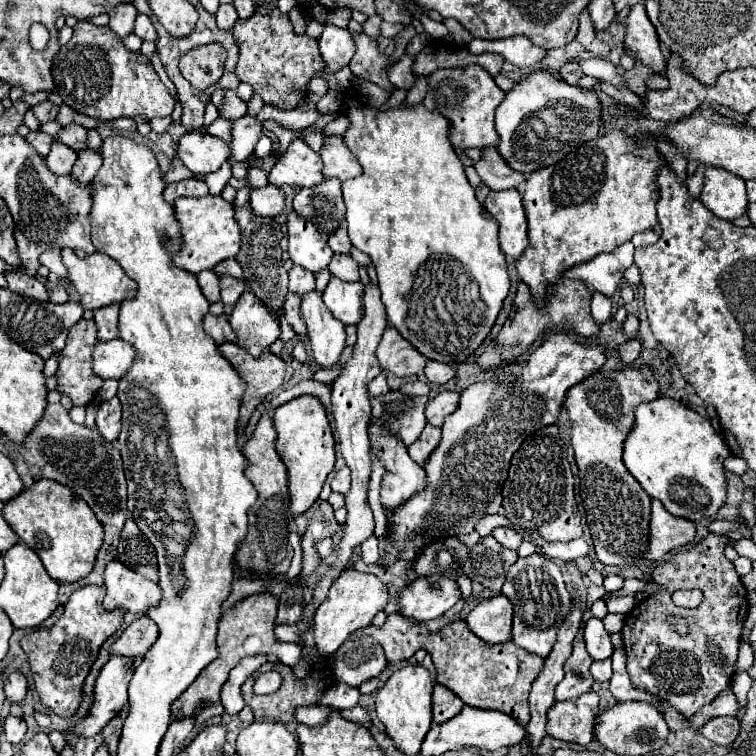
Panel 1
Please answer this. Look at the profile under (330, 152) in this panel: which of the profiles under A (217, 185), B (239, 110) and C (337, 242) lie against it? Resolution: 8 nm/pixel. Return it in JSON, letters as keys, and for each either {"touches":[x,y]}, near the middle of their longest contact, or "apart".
{"A":"apart","B":"apart","C":"apart"}

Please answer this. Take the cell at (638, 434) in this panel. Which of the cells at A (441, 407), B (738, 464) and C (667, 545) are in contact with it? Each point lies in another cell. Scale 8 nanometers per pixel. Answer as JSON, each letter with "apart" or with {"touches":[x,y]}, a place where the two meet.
{"A":"apart","B":{"touches":[723,463]},"C":{"touches":[671,513]}}

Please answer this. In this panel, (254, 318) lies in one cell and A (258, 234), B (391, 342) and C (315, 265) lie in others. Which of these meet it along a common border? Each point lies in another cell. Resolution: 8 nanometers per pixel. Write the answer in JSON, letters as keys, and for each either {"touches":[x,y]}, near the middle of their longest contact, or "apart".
{"A":{"touches":[263,303]},"B":"apart","C":"apart"}

